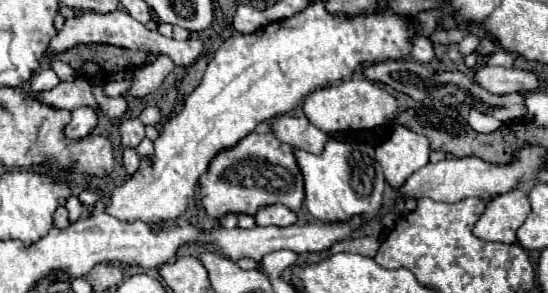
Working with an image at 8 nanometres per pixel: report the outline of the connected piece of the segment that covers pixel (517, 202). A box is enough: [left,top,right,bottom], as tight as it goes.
[474,189,530,243]

